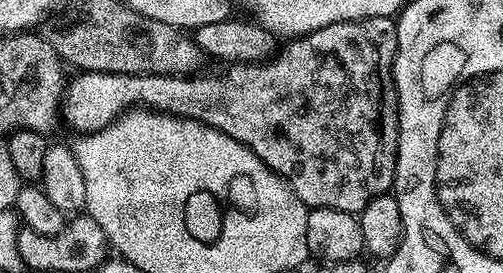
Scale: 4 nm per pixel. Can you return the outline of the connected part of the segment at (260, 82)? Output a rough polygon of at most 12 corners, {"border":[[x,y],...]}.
{"border":[[397,21],[226,76],[81,72],[60,115],[142,105],[243,142],[308,209],[397,169]]}

